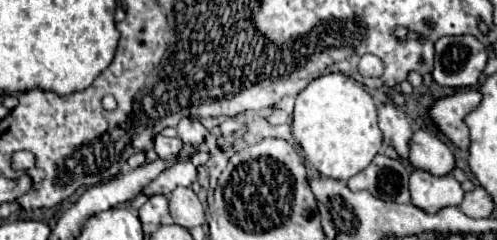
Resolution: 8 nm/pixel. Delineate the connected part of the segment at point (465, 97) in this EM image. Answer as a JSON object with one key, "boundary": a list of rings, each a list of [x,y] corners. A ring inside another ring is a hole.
{"boundary":[[[461,90],[453,96],[441,98],[431,108],[431,118],[439,130],[461,150],[469,148],[469,128],[465,116],[481,102],[479,90]]]}

